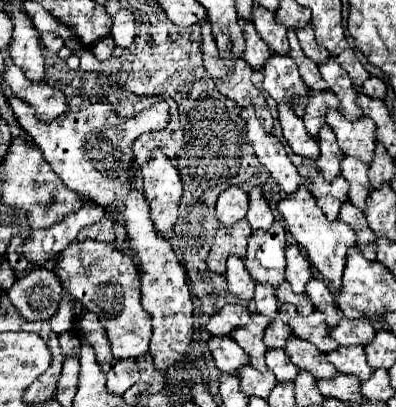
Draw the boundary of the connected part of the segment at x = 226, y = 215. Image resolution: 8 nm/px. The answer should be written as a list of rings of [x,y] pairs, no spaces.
[[[229,186],[225,192],[219,194],[215,212],[217,212],[217,220],[223,226],[231,226],[243,220],[247,214],[247,192],[237,186]]]

